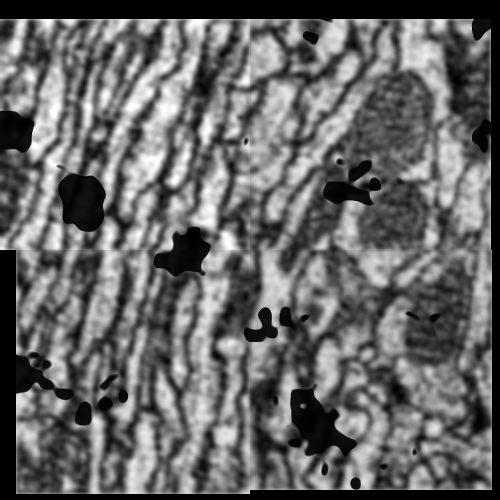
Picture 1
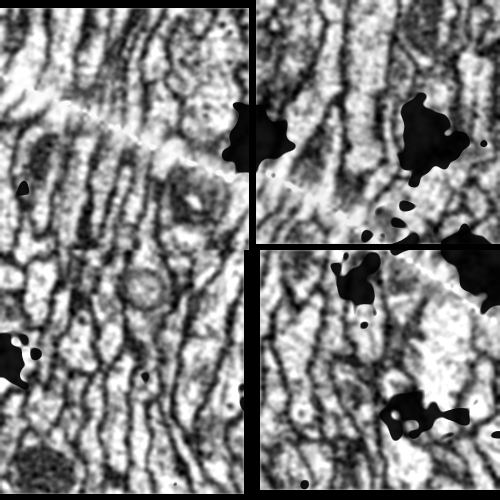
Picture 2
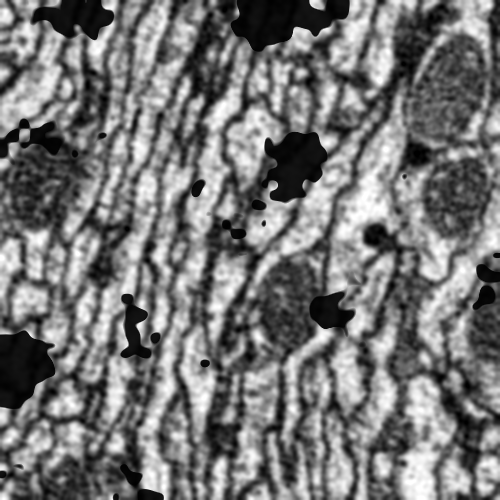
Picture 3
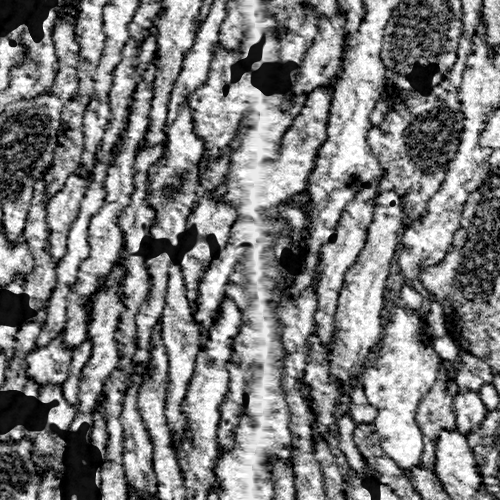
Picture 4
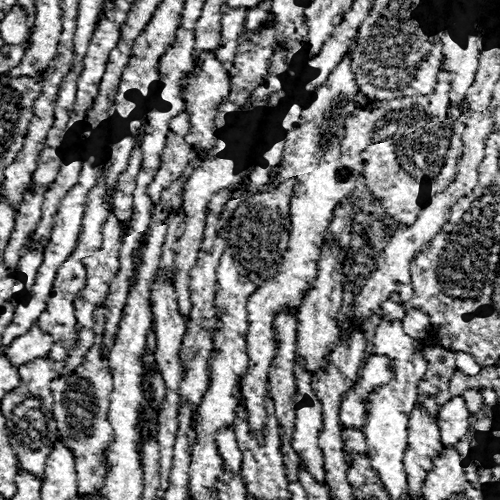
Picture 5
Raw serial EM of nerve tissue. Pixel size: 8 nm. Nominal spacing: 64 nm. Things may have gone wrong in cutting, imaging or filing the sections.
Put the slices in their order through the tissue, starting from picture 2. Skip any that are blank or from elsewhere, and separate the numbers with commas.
2, 4, 3, 5, 1

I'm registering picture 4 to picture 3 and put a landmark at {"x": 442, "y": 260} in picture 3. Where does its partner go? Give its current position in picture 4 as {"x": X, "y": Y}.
{"x": 419, "y": 207}

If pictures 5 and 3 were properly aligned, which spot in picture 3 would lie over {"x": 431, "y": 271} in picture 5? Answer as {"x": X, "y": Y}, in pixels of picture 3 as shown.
{"x": 463, "y": 332}

